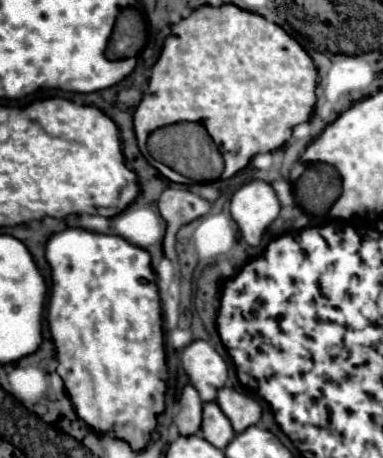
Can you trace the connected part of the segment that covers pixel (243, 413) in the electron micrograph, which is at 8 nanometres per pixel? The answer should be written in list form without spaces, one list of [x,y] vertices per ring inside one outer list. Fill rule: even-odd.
[[[222,387],[222,391],[218,391],[216,403],[224,411],[224,415],[230,419],[236,433],[254,425],[262,413],[262,407],[254,397],[248,397],[232,387]]]

